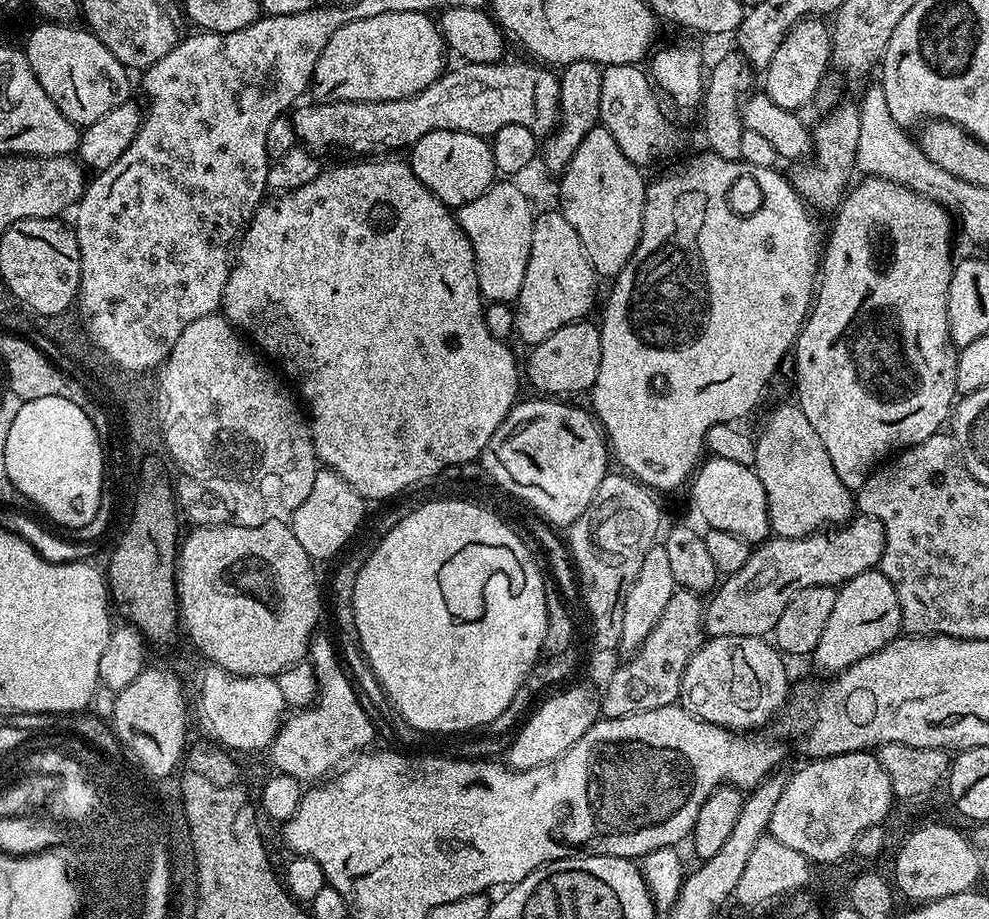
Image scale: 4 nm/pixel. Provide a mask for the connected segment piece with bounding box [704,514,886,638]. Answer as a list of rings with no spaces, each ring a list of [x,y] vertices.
[[[863,514],[849,519],[843,526],[814,532],[811,536],[769,538],[752,548],[746,566],[729,573],[710,598],[713,599],[707,601],[705,633],[709,637],[767,637],[775,633],[786,602],[790,602],[798,590],[810,590],[810,586],[842,586],[858,574],[873,571],[885,550],[886,534],[882,522]]]

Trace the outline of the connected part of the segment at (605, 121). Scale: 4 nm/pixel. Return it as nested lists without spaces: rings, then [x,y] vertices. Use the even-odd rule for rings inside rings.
[[[635,64],[607,65],[602,71],[600,103],[600,124],[618,142],[618,150],[637,166],[664,160],[676,148],[676,128],[660,105],[661,97],[651,75],[642,69]]]

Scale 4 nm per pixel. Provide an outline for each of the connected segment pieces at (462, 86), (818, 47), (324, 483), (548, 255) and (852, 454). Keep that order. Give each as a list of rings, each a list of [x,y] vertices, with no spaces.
[[[461,63],[461,68],[445,71],[426,90],[401,100],[326,100],[311,102],[305,108],[297,107],[290,119],[296,131],[296,139],[301,145],[312,150],[320,148],[349,148],[356,154],[376,154],[379,148],[411,149],[426,134],[431,132],[465,132],[491,138],[502,126],[526,126],[537,138],[547,137],[556,127],[560,114],[560,81],[555,71],[532,64],[469,64]]]
[[[820,18],[800,20],[782,38],[782,46],[770,58],[770,66],[763,69],[763,95],[774,102],[774,106],[782,106],[788,112],[796,112],[800,108],[808,108],[820,89],[820,83],[829,75],[832,58],[832,33]]]
[[[321,467],[314,478],[314,486],[310,486],[306,502],[292,512],[290,527],[294,538],[302,542],[302,550],[306,550],[313,561],[328,560],[335,552],[345,551],[344,543],[359,530],[364,520],[364,507],[364,497],[359,496],[333,468]]]
[[[559,210],[544,212],[532,222],[530,238],[530,262],[526,262],[526,278],[522,278],[522,290],[514,301],[516,309],[515,335],[527,346],[541,344],[554,330],[585,319],[596,300],[598,277],[588,255],[584,252],[582,238],[574,226],[566,222]]]
[[[870,176],[861,179],[861,181],[860,185],[857,183],[855,187],[845,195],[844,199],[841,200],[840,207],[835,213],[835,216],[837,216],[836,221],[832,224],[832,233],[830,233],[829,236],[827,233],[826,243],[822,248],[822,271],[818,276],[818,287],[814,292],[814,303],[809,311],[808,319],[804,322],[804,328],[801,330],[799,338],[796,339],[796,346],[794,349],[794,360],[796,356],[797,396],[795,396],[795,399],[799,403],[802,414],[806,414],[806,418],[810,418],[810,426],[814,426],[814,431],[818,434],[818,438],[822,438],[822,446],[826,446],[826,454],[830,454],[830,462],[834,462],[838,478],[842,478],[842,482],[849,490],[861,488],[864,485],[865,476],[868,475],[870,470],[875,469],[885,458],[891,457],[893,454],[899,453],[905,448],[910,448],[918,442],[930,438],[935,432],[941,431],[941,429],[949,423],[950,417],[954,411],[954,401],[958,396],[956,391],[956,357],[958,352],[950,340],[950,330],[948,329],[948,291],[950,290],[950,278],[952,277],[952,270],[954,267],[954,259],[952,260],[953,217],[950,215],[949,209],[942,207],[941,204],[936,204],[933,200],[925,200],[923,196],[913,192],[912,189],[902,186],[901,184],[895,184],[889,180],[883,180],[881,176]]]

